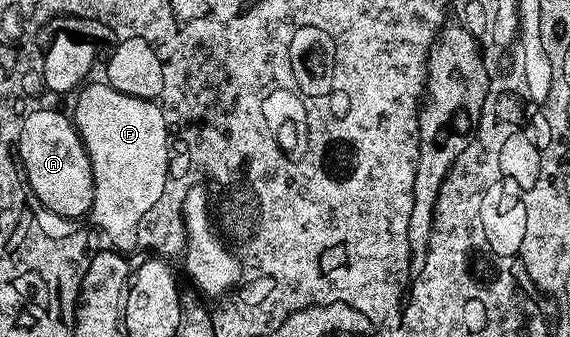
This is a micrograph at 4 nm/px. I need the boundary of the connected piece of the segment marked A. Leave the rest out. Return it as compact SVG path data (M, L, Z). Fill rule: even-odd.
M31 110L21 119L16 157L35 198L40 200L44 209L62 218L79 220L96 202L94 173L86 146L74 127L71 115L61 114L60 110Z

